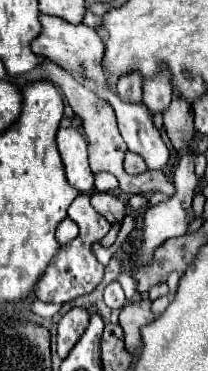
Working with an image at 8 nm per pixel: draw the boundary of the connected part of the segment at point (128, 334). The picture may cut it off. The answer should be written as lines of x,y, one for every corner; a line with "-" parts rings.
150,299
136,301
132,305
126,305
120,311
120,327
124,331
124,347
126,351
134,353
140,347
140,329
154,321
154,315
150,311

